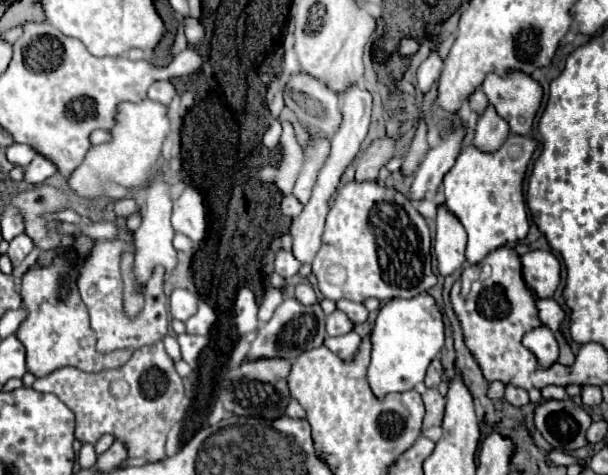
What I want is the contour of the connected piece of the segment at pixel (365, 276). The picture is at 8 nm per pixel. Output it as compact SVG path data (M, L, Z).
M354 181L344 185L330 205L326 227L322 233L322 247L312 261L312 271L318 277L322 295L332 301L338 301L342 297L350 301L362 301L362 297L376 297L380 301L390 301L394 297L410 299L426 293L438 281L436 273L432 271L432 241L428 225L424 217L412 207L410 199L394 187Z

